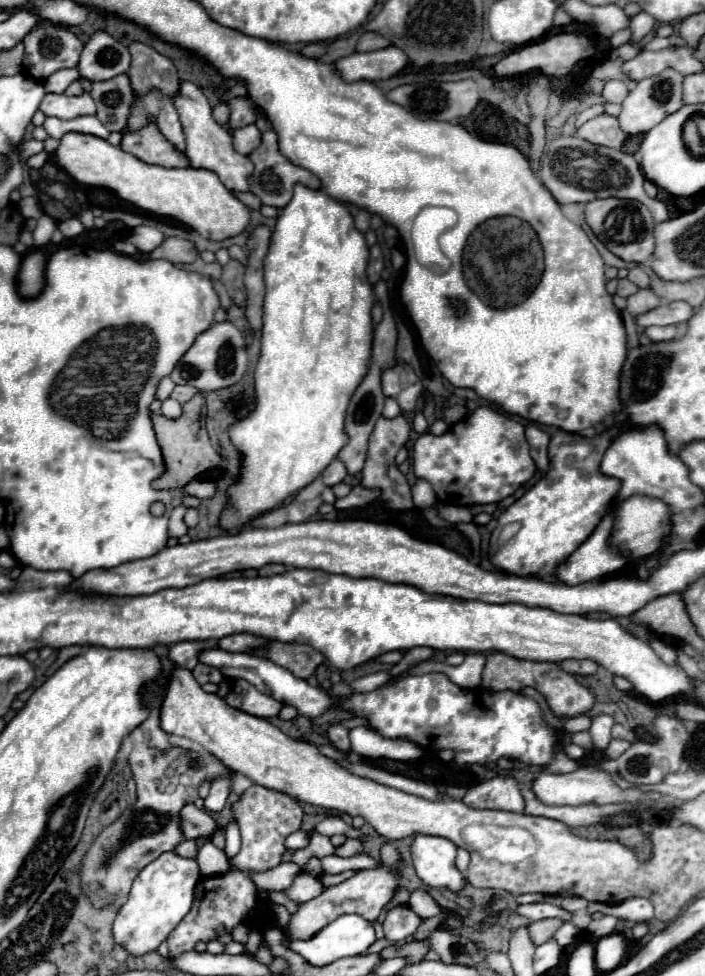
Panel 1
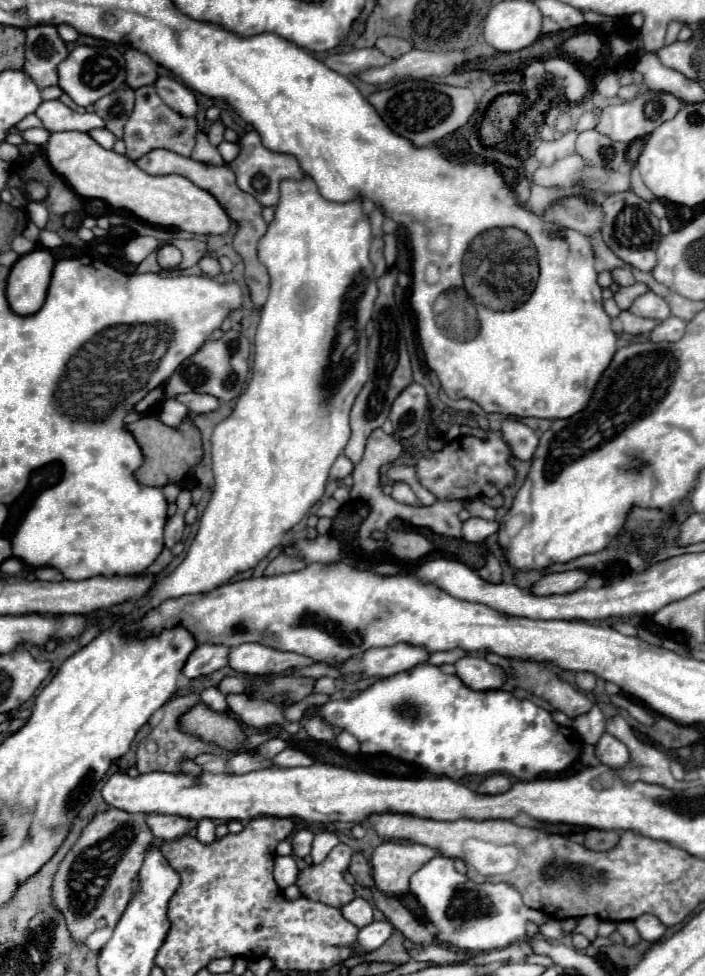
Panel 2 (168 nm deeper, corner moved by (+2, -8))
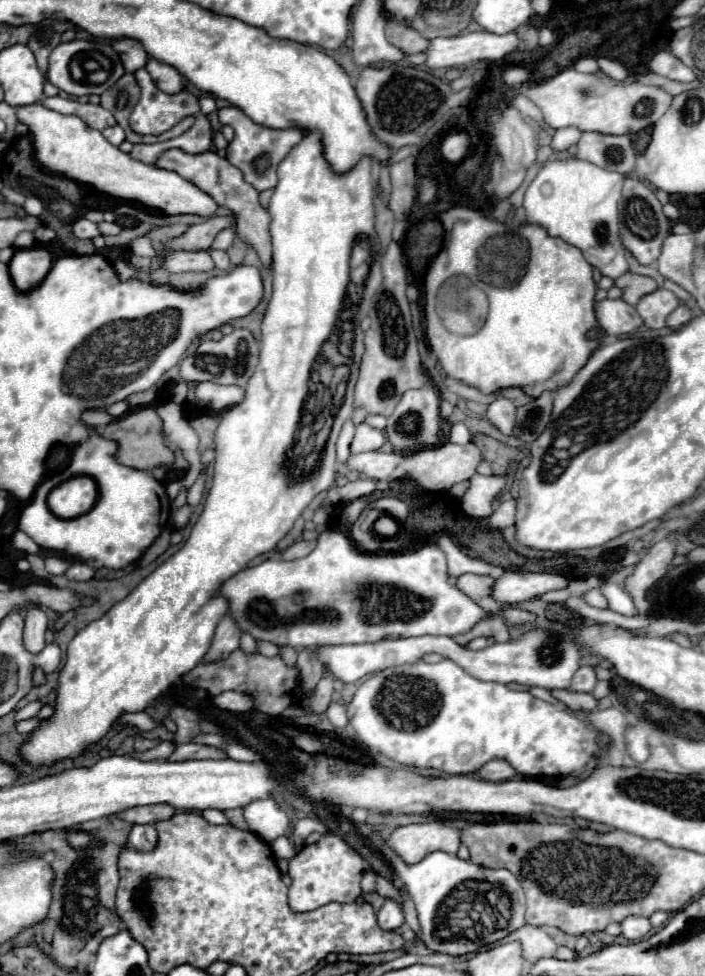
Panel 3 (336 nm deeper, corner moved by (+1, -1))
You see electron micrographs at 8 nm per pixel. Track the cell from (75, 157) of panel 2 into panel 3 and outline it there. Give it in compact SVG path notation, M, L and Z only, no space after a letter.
M41 103L19 107L17 117L31 129L35 157L51 173L67 175L69 179L87 183L107 195L137 201L165 215L213 217L217 213L217 203L205 191L197 189L193 183L189 183L175 171L159 169L155 165L147 165L133 159L129 153L123 153L119 147L111 145L101 135L101 131L85 125L85 121L81 121L79 117L61 115L57 111L45 109Z

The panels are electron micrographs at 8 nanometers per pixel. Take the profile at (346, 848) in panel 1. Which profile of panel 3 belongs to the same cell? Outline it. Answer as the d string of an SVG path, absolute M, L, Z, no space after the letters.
M377 875L377 887L375 887L375 891L377 891L377 893L379 893L381 897L393 899L393 901L397 901L397 903L403 903L403 899L401 899L401 893L399 893L399 889L395 889L391 881L387 881L387 879L379 877L379 875Z

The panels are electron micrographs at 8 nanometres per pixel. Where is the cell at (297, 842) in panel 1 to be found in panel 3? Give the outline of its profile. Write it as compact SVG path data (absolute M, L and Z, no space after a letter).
M285 835L277 837L273 843L271 843L271 849L275 853L275 857L285 857L285 859L291 859L295 855L295 849L293 845L289 843L289 839Z

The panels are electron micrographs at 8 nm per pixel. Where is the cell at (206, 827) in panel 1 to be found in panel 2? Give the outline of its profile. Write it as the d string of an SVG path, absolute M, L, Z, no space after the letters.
M168 814L146 816L146 824L158 840L176 840L182 834L188 834L192 832L192 828L196 828L194 820L184 820L180 816L168 816Z

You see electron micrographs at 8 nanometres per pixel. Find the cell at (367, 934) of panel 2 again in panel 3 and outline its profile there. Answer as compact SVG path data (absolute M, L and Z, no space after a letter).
M385 901L385 905L377 913L377 925L385 931L395 931L403 925L403 909L395 901Z

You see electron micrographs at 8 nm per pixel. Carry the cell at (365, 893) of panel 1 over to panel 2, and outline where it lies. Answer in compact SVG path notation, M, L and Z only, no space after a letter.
M382 842L372 854L372 870L378 890L392 896L408 892L410 876L438 854L440 852L434 848L416 842Z

